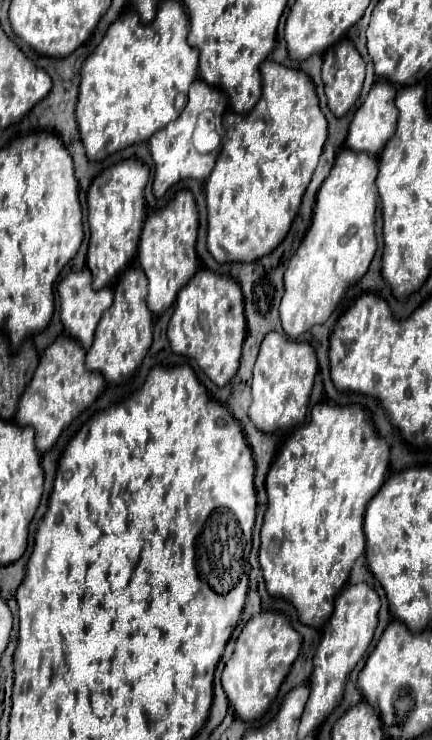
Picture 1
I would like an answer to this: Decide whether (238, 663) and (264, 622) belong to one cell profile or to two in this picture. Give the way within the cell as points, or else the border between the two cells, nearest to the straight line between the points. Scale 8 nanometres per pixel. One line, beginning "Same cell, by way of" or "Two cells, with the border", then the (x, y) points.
Same cell, by way of (240, 645)

